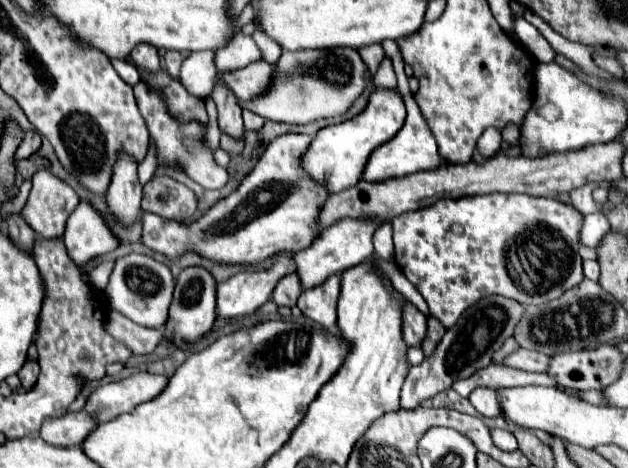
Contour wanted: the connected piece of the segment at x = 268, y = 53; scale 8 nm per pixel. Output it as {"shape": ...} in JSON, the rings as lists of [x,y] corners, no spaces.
{"shape":[[[254,31],[252,33],[252,39],[256,41],[256,45],[260,47],[260,53],[262,53],[262,59],[268,61],[268,63],[274,63],[280,55],[282,55],[282,49],[268,37],[264,37],[260,31]]]}

